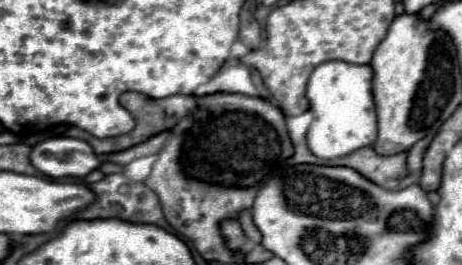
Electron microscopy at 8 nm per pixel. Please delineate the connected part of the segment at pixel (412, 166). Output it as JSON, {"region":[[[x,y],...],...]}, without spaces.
{"region":[[[425,137],[425,141],[417,141],[417,145],[413,145],[407,151],[407,171],[409,173],[421,169],[421,157],[425,155],[425,149],[427,149],[429,141],[431,141],[431,137]]]}

